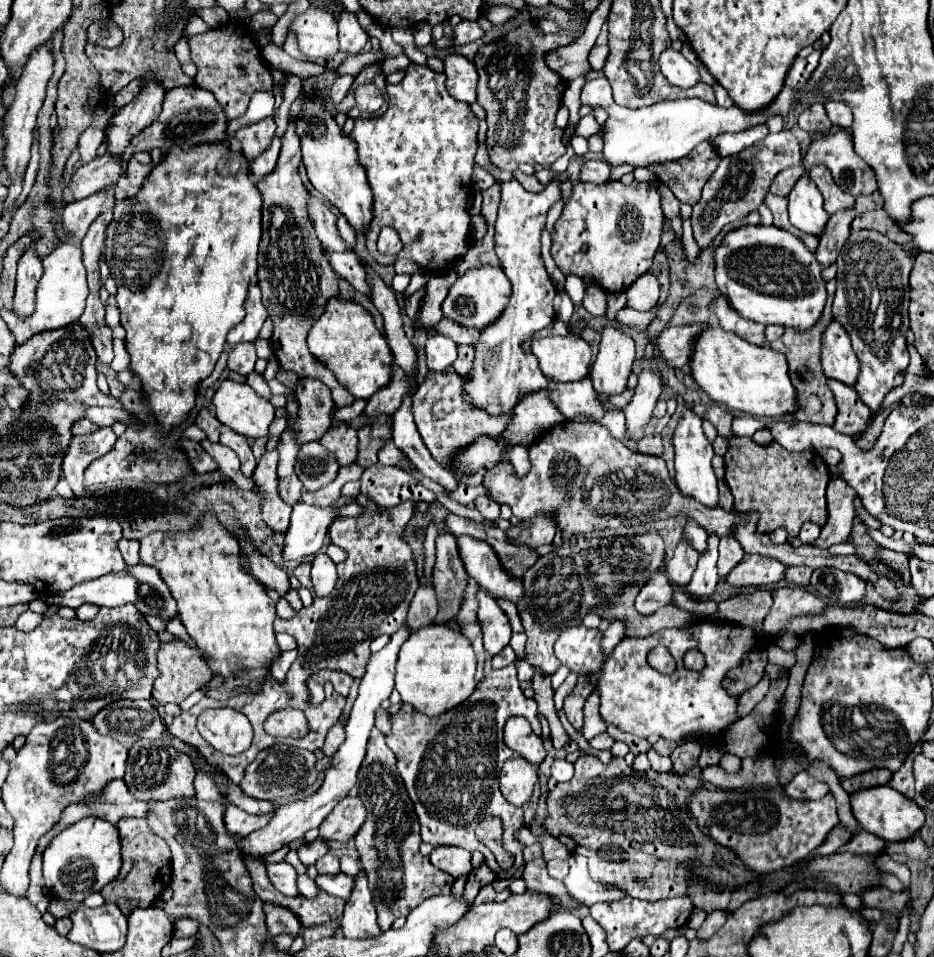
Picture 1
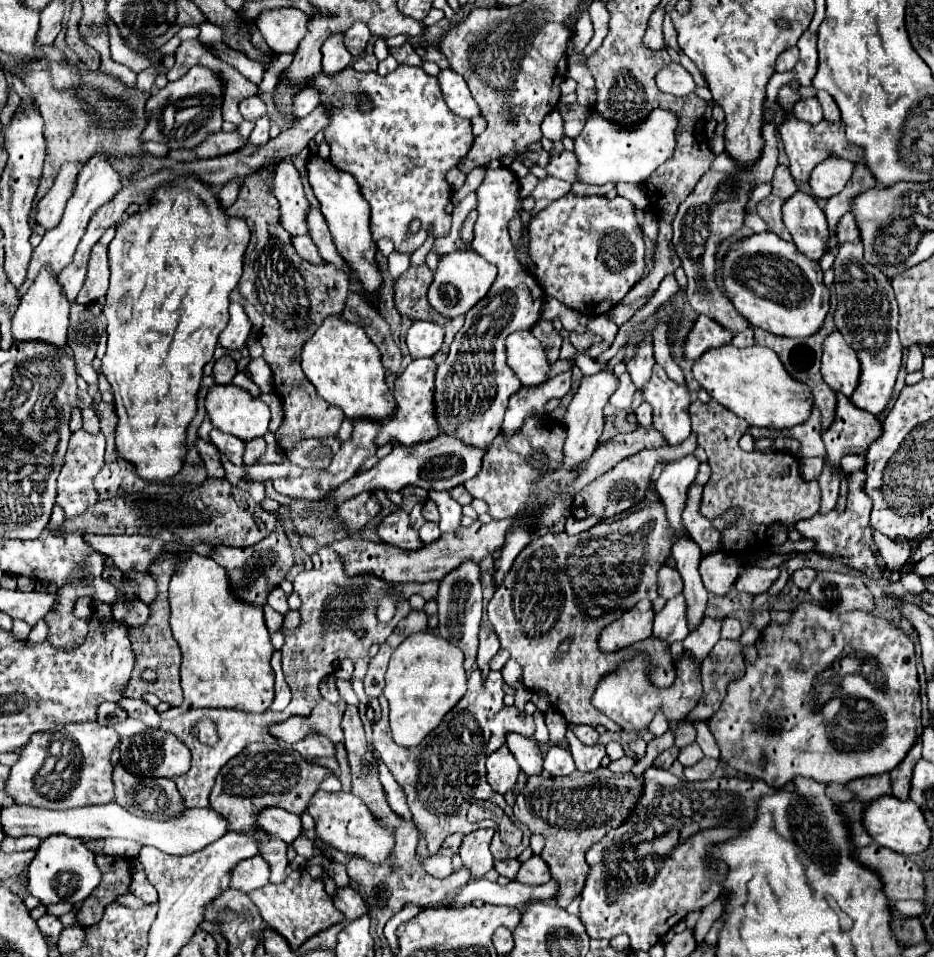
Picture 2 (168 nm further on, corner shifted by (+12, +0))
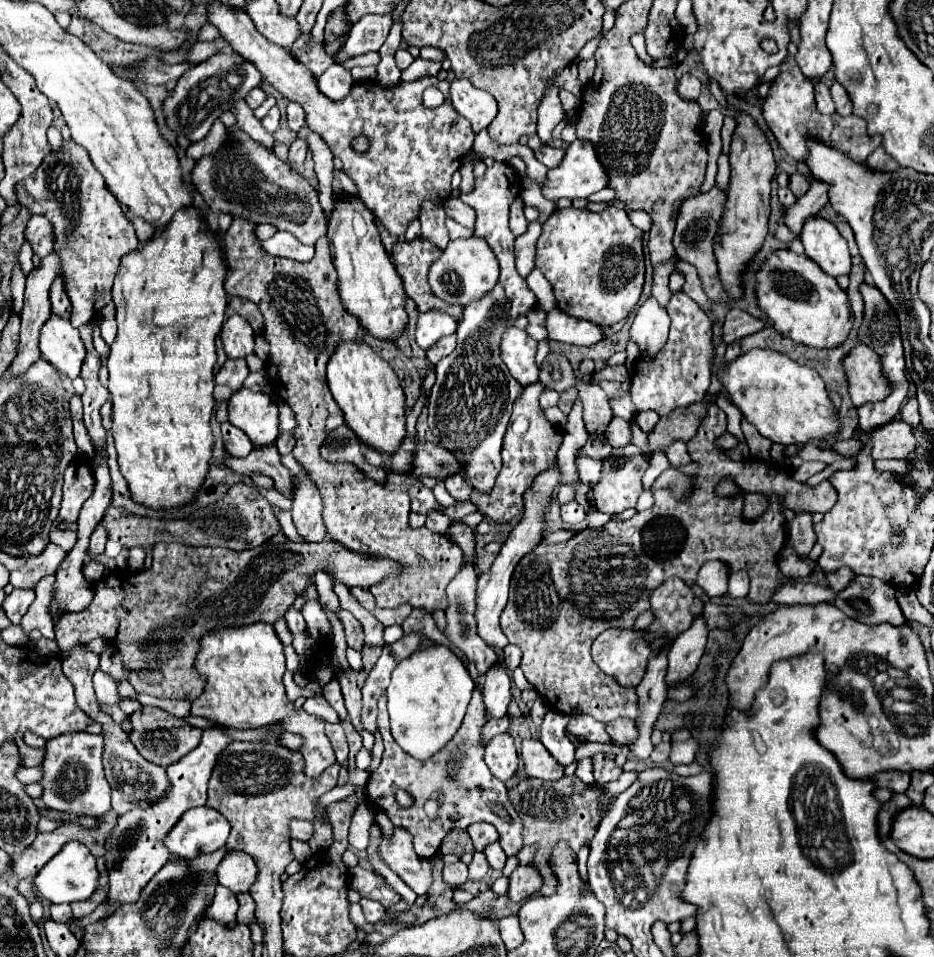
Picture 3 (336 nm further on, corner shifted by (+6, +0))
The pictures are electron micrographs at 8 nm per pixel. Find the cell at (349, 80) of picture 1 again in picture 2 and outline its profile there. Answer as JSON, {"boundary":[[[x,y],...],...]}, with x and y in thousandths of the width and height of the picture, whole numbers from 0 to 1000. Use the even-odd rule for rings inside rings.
{"boundary":[[[328,91],[315,101],[315,120],[323,124],[332,120],[340,110],[343,110],[343,97],[336,91]]]}

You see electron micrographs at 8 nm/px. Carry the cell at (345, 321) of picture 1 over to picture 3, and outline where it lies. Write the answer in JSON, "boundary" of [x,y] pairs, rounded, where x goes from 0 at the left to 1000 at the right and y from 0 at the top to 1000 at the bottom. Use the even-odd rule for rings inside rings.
{"boundary":[[[362,356],[349,381],[349,398],[358,419],[364,423],[370,444],[407,473],[422,473],[435,455],[433,409],[422,386],[405,373],[392,356]]]}

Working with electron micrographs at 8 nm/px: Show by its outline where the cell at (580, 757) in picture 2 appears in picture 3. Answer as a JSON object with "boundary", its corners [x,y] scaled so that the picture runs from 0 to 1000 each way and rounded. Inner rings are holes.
{"boundary":[[[625,791],[619,795],[617,799],[617,810],[625,816],[625,818],[636,818],[636,808],[634,808],[634,791]]]}

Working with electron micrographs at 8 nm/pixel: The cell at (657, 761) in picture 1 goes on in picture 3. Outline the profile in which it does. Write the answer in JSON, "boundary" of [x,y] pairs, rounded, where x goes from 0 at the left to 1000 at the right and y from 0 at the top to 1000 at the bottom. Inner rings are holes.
{"boundary":[[[653,753],[649,755],[649,764],[664,778],[677,778],[683,772],[683,762],[679,753]]]}

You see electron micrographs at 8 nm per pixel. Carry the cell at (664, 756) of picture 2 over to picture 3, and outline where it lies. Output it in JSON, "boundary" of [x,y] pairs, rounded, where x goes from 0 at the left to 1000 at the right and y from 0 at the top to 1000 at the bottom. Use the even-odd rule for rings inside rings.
{"boundary":[[[707,776],[707,778],[702,778],[700,785],[698,785],[698,789],[696,789],[696,795],[700,799],[711,799],[715,795],[717,783],[719,783],[719,776]]]}

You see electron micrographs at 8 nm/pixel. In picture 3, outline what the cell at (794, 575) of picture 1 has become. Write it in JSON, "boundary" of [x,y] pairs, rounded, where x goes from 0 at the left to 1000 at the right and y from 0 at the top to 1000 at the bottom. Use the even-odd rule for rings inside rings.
{"boundary":[[[899,592],[899,595],[891,597],[891,599],[882,599],[882,609],[891,618],[901,618],[908,611],[910,603],[912,603],[912,597],[906,595],[906,592]]]}

